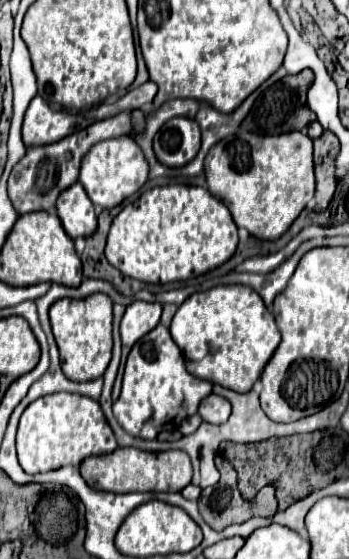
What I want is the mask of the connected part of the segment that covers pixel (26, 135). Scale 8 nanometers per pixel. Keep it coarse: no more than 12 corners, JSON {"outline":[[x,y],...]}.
{"outline":[[34,97],[22,127],[30,145],[78,131],[78,117]]}

